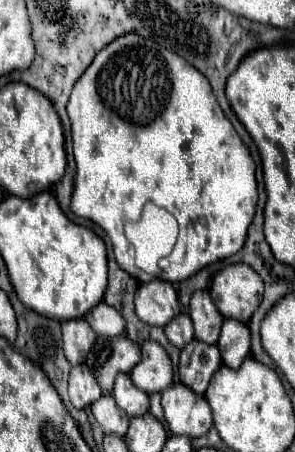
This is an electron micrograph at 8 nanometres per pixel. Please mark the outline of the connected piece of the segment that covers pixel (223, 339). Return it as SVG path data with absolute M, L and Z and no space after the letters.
M225 319L217 347L221 351L223 365L231 369L239 369L239 365L243 363L243 359L249 355L249 349L251 349L249 327L241 321Z

